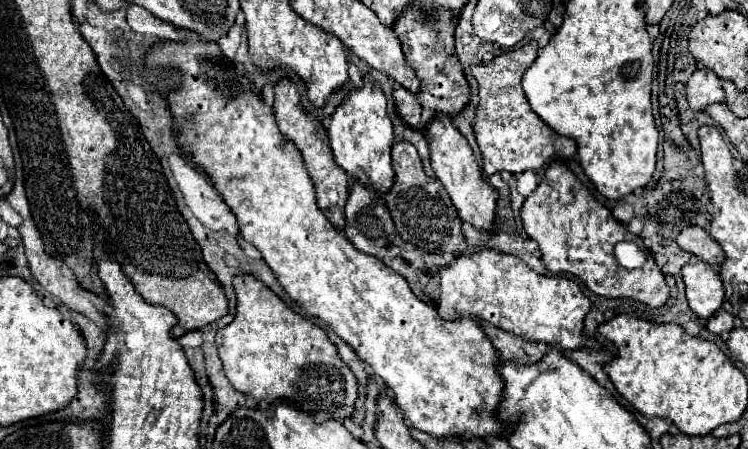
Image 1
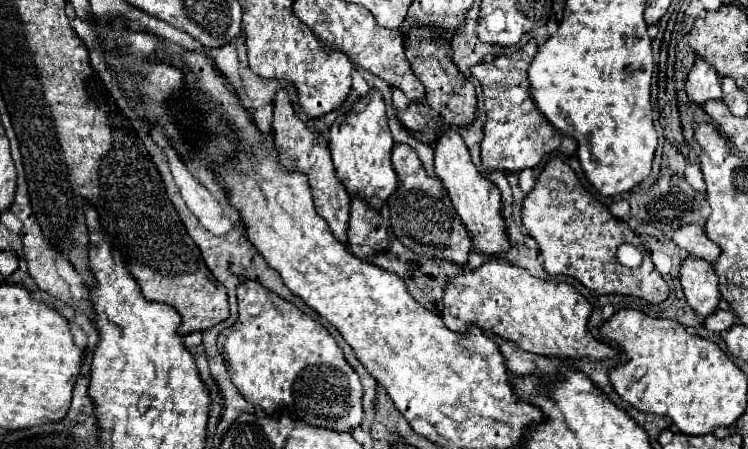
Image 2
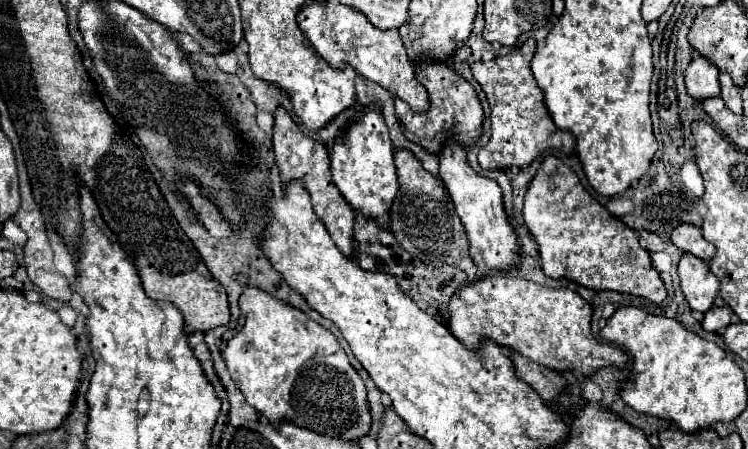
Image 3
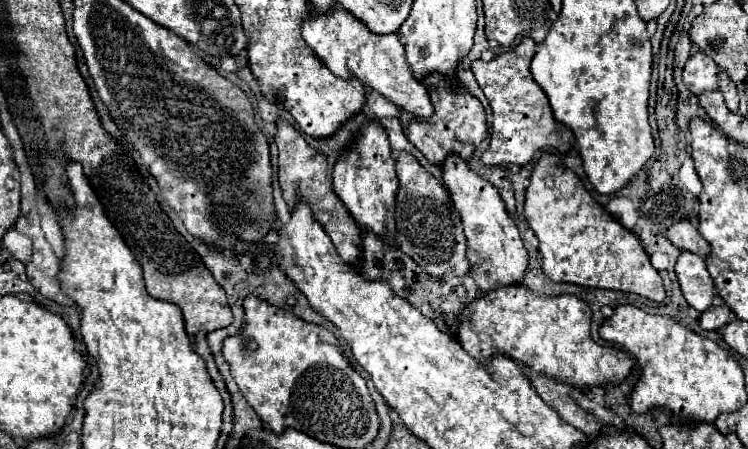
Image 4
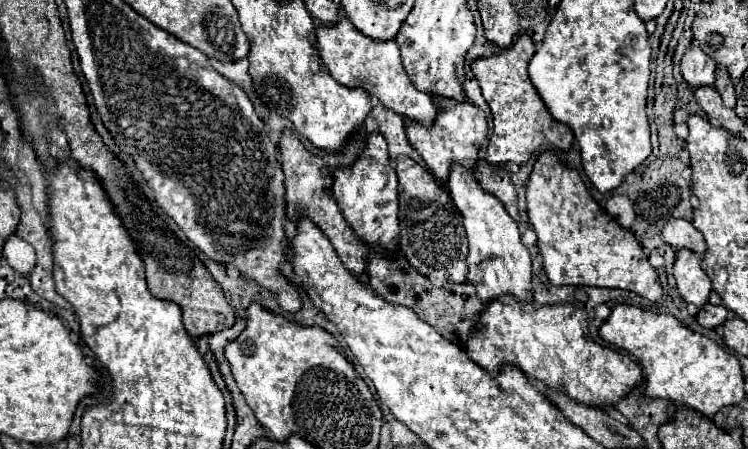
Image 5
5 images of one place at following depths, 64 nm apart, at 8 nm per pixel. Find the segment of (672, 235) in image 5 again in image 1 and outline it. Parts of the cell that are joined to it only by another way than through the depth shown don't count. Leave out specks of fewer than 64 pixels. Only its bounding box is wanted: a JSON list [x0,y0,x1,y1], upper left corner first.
[676,226,724,266]

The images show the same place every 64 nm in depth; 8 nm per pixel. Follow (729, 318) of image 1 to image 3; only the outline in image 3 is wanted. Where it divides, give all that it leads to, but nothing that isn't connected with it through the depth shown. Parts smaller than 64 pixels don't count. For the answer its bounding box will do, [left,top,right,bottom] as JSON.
[702,306,732,332]

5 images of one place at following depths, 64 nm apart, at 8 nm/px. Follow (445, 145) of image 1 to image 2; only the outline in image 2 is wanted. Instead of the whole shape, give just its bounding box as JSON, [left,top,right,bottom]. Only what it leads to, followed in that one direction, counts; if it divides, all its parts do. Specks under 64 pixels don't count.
[434,128,512,258]

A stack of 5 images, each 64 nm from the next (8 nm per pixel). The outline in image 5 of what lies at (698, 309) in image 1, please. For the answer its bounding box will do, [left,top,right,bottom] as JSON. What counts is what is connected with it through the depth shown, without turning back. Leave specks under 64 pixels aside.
[674,248,712,308]

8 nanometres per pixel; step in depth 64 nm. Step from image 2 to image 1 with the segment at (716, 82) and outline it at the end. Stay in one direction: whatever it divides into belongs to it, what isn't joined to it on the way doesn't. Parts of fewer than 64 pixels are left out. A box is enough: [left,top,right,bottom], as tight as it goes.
[686,66,724,110]

